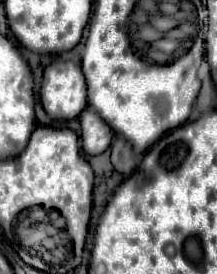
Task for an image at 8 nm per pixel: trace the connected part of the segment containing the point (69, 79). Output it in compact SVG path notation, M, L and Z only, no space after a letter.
M52 62L44 70L40 100L52 120L74 120L86 108L86 82L78 64Z

